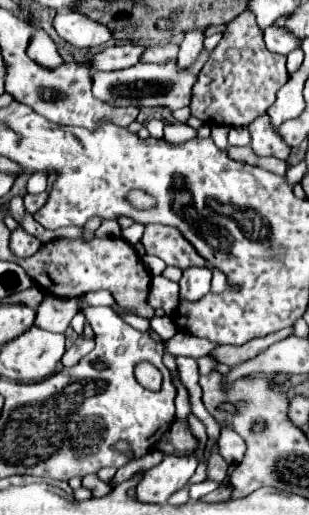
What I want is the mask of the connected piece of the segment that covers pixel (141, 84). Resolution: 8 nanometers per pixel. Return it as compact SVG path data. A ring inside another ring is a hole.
M208 52L200 54L200 60L190 68L190 72L180 70L176 62L168 64L136 64L126 70L114 70L114 72L94 72L92 74L92 92L98 100L110 104L110 106L166 106L170 110L178 110L190 104L192 86L196 82L196 76L200 68L204 66L208 58Z

